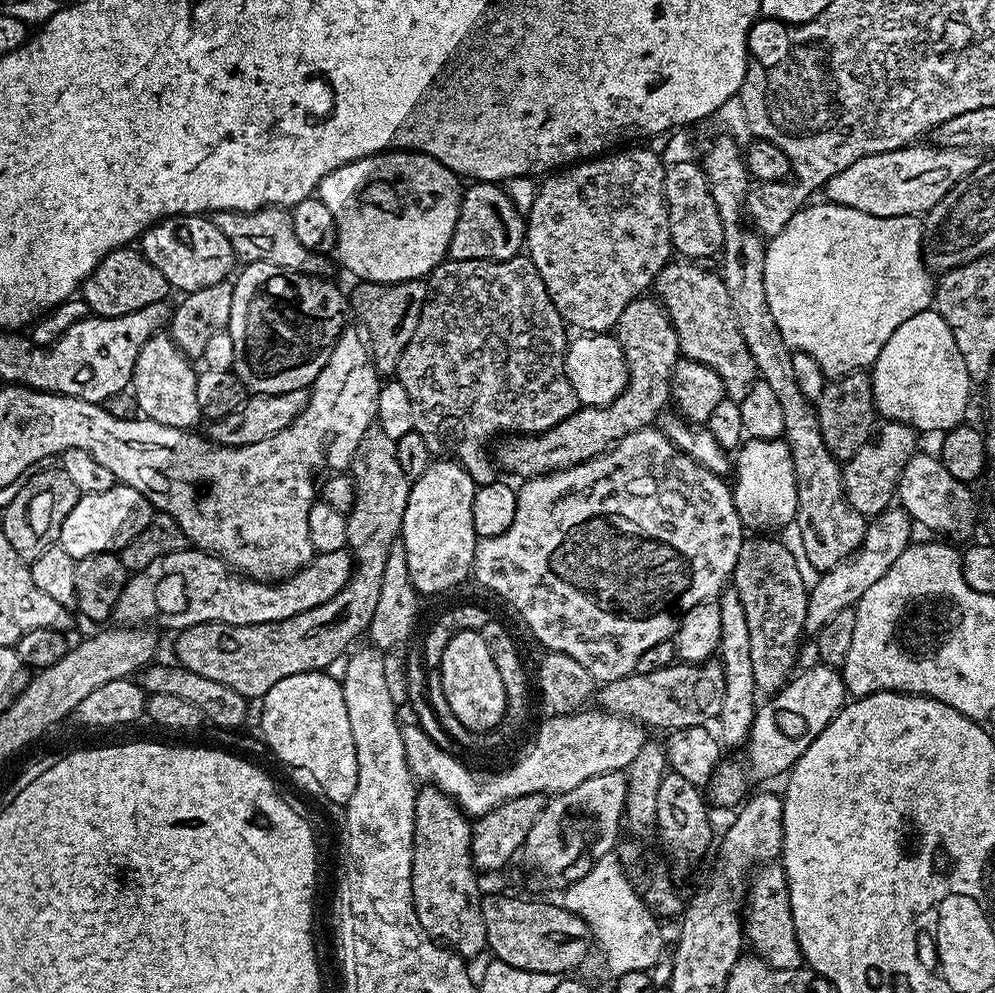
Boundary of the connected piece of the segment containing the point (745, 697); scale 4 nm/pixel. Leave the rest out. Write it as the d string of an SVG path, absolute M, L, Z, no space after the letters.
M725 587L718 597L718 603L722 614L718 660L724 666L724 697L718 717L718 735L725 745L743 745L752 733L752 723L758 707L754 666L750 666L750 630L746 627L746 610L742 607L742 598L738 598L735 587Z

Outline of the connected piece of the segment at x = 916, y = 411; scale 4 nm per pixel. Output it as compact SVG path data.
M935 310L919 312L914 318L906 318L894 334L882 346L876 363L870 369L870 390L874 394L876 411L885 421L908 424L917 433L937 432L943 434L951 428L957 428L968 412L968 399L972 396L974 382L966 370L966 361L958 351L958 342L954 342L954 334L950 326Z

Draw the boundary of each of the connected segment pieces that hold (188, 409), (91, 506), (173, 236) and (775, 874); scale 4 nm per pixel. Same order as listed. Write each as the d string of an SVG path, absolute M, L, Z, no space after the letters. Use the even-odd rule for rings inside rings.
M157 334L142 346L138 354L138 362L134 362L134 374L130 385L130 393L136 399L139 415L146 420L153 420L162 426L174 426L192 430L202 420L198 406L197 369L193 361L178 350L171 335Z
M117 482L110 490L102 490L102 494L81 495L74 510L70 510L62 522L58 543L75 560L103 552L119 554L126 542L134 542L134 538L146 530L153 515L152 503L141 492Z
M204 214L164 217L147 228L138 241L138 248L150 266L156 267L162 278L166 278L169 289L176 291L177 288L180 294L203 290L206 286L218 286L218 282L228 280L238 268L234 246L230 246L226 234L218 230L215 219Z
M769 862L759 865L746 888L744 934L751 951L775 968L799 968L802 964L798 934L794 930L794 914L790 906L788 879L784 865ZM756 876L756 877L755 877Z

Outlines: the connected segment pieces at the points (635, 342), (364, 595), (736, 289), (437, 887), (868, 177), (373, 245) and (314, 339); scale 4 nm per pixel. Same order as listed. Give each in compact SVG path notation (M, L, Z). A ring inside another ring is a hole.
M645 294L638 297L634 302L630 302L630 306L626 306L626 310L622 312L622 318L618 318L614 335L616 341L622 346L624 357L628 363L628 384L622 390L622 394L618 394L618 398L614 398L614 402L610 402L601 408L580 406L576 412L571 414L570 418L558 422L558 426L554 426L545 432L514 434L509 438L501 439L504 441L501 442L500 449L497 452L495 449L494 460L503 471L505 468L506 471L520 476L519 478L545 476L548 472L557 472L560 468L569 468L575 464L592 460L613 448L622 438L626 438L626 434L634 434L643 428L651 428L657 423L656 419L659 418L660 411L666 406L669 407L672 395L672 371L676 361L681 359L676 328L670 322L670 318L659 299Z
M379 426L368 428L362 442L358 442L358 450L350 465L350 475L352 481L356 483L356 501L346 514L348 548L353 561L359 562L355 565L350 582L342 586L342 590L338 590L338 594L330 602L322 606L314 606L314 610L294 614L294 618L286 618L282 622L266 622L250 626L199 624L179 629L175 633L176 658L174 660L177 665L189 668L194 674L200 674L204 678L222 682L223 685L230 686L230 689L236 690L238 694L247 698L253 696L263 698L270 690L270 686L274 686L274 682L282 682L282 678L290 678L290 674L331 669L331 664L340 655L343 657L357 643L355 640L359 636L363 637L367 633L370 618L374 618L374 609L378 606L378 597L382 590L382 573L386 570L386 558L400 539L402 514L406 514L406 502L410 498L412 486L408 475L398 463L396 441Z
M731 135L720 136L704 152L702 167L704 177L708 179L710 194L714 198L714 206L718 206L718 218L722 222L724 231L724 247L718 253L720 268L718 275L724 281L726 294L730 294L730 310L734 310L734 318L738 318L738 330L742 330L742 338L746 338L746 346L756 363L757 373L767 385L774 390L779 405L782 406L785 428L782 436L792 451L794 470L797 478L797 512L795 522L802 530L802 543L806 548L806 555L810 563L819 570L827 570L838 566L847 556L852 556L860 549L864 535L868 529L868 520L858 514L850 506L844 493L844 473L841 461L826 450L826 442L822 442L822 430L818 422L816 405L803 396L795 378L793 349L788 347L782 338L782 330L778 330L778 322L774 322L774 314L770 314L770 302L766 302L766 247L765 237L746 223L745 204L750 185L748 168L744 165L741 145L736 145Z
M424 786L416 793L414 806L414 858L412 859L412 901L418 922L427 936L447 946L460 956L471 958L485 951L486 922L482 922L482 891L476 881L478 870L472 864L472 824L463 810L442 790Z
M909 146L899 148L893 152L883 152L882 154L870 154L866 158L858 158L858 162L853 162L846 166L834 178L830 178L824 185L822 192L826 194L827 203L841 204L854 210L862 210L866 214L874 214L882 218L891 216L915 216L926 214L953 188L960 180L965 180L970 173L976 169L978 156L975 151L966 148L942 148L939 146Z
M389 150L350 162L322 178L318 195L326 202L336 223L338 256L360 276L361 281L373 284L393 284L403 280L419 280L431 274L448 256L450 238L460 213L462 180L442 162L421 152Z
M270 262L245 263L239 269L232 284L234 303L230 305L230 322L226 331L234 342L233 369L248 390L269 396L308 388L322 370L322 366L326 366L346 327L345 293L343 296L330 281L328 278L290 272Z

